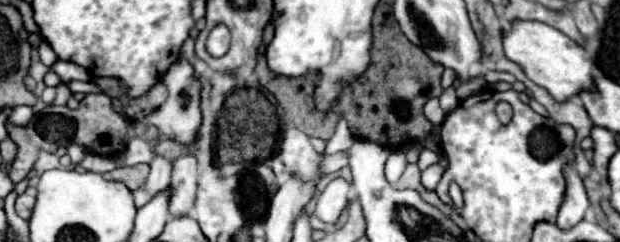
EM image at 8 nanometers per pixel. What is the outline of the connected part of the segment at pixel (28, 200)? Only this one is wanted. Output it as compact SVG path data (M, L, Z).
M26 188L26 192L24 194L20 194L18 196L18 200L16 200L16 214L20 216L20 218L24 218L24 220L28 220L30 218L30 212L32 212L32 206L34 206L34 202L36 202L36 188Z

